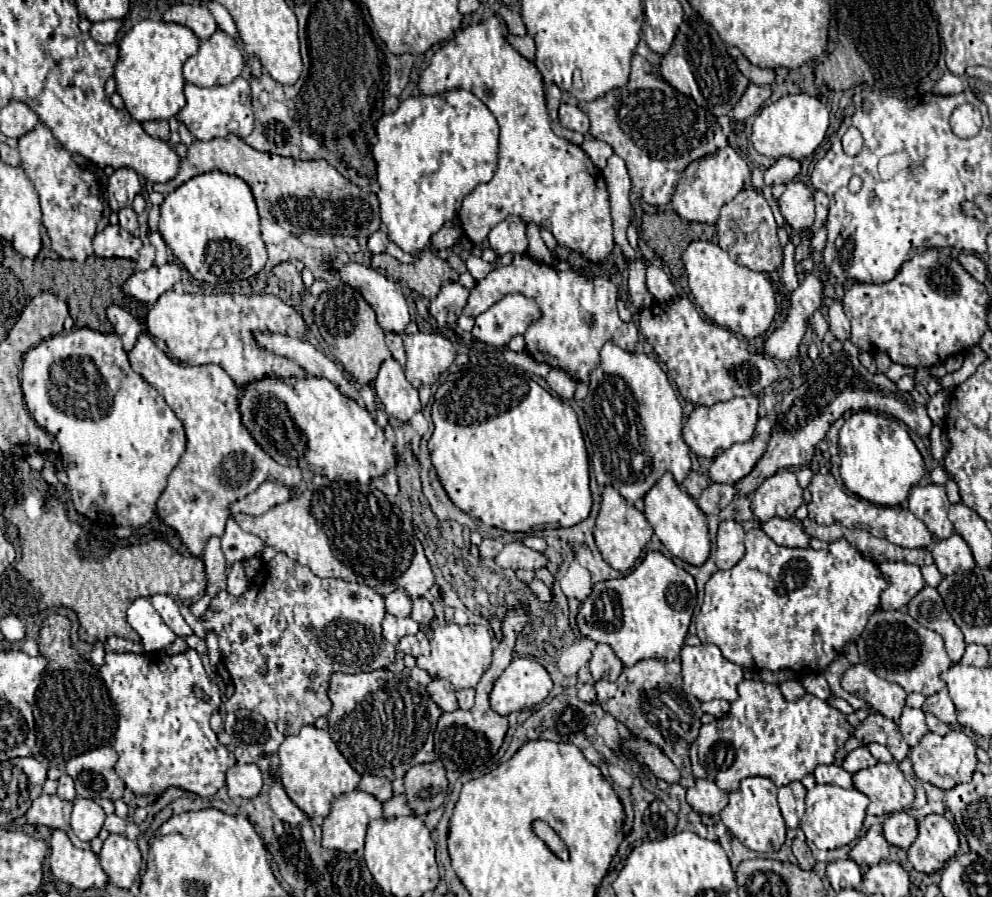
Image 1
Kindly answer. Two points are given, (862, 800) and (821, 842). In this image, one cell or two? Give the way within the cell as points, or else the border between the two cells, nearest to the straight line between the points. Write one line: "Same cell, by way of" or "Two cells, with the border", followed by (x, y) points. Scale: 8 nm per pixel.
Same cell, by way of (850, 833)

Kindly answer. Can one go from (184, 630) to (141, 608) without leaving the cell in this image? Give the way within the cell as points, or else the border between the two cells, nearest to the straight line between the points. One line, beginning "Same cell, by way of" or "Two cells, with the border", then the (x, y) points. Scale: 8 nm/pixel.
Two cells, with the border (150, 598), (154, 609), (158, 611), (164, 623), (177, 636)

